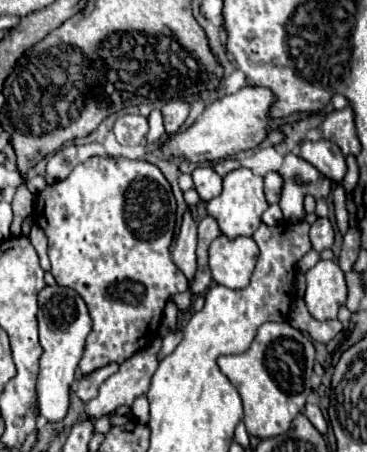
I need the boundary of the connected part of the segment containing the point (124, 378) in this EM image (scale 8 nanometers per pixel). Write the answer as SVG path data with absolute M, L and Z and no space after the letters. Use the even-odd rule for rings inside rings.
M156 337L146 349L142 349L142 351L134 353L134 357L126 359L126 361L120 365L118 373L114 373L112 377L108 377L108 379L100 385L98 395L96 395L94 399L90 399L90 401L84 401L84 415L86 415L90 421L96 421L96 419L100 419L102 415L114 411L116 407L122 407L122 405L128 405L128 407L130 407L132 401L134 401L138 395L144 395L144 393L148 391L150 379L152 379L152 375L154 375L154 371L156 371L156 367L158 367L156 353L158 353L160 345L162 345L162 339Z

